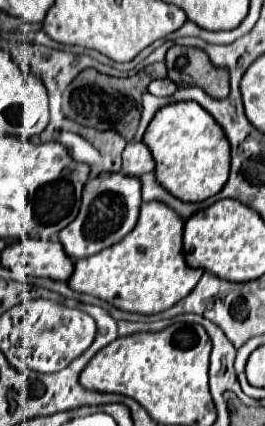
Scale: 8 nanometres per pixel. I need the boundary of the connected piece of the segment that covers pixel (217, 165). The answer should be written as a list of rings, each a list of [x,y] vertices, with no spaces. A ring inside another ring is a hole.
[[[174,102],[168,104],[164,108],[160,108],[152,122],[148,124],[142,142],[148,146],[156,168],[156,180],[158,184],[168,190],[174,198],[182,200],[182,202],[202,202],[214,194],[218,194],[222,190],[222,186],[226,184],[226,176],[230,174],[230,144],[222,132],[222,128],[218,128],[218,124],[214,124],[214,118],[208,116],[208,112],[202,110],[202,106],[194,104],[194,102]]]

